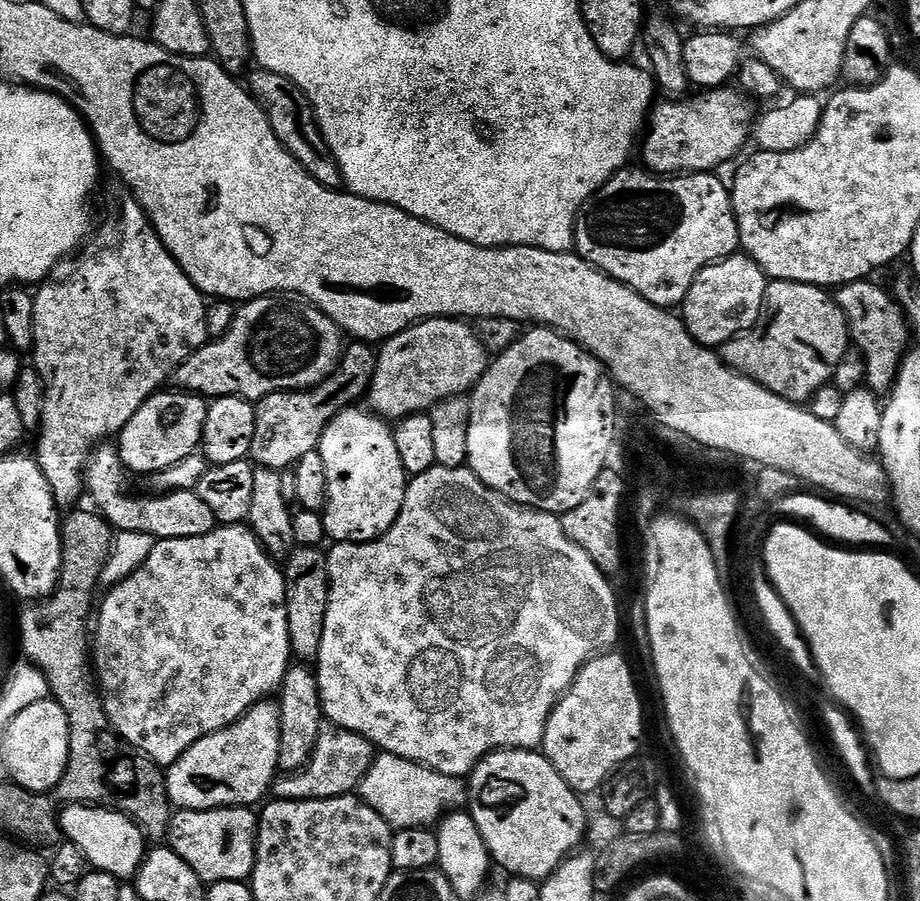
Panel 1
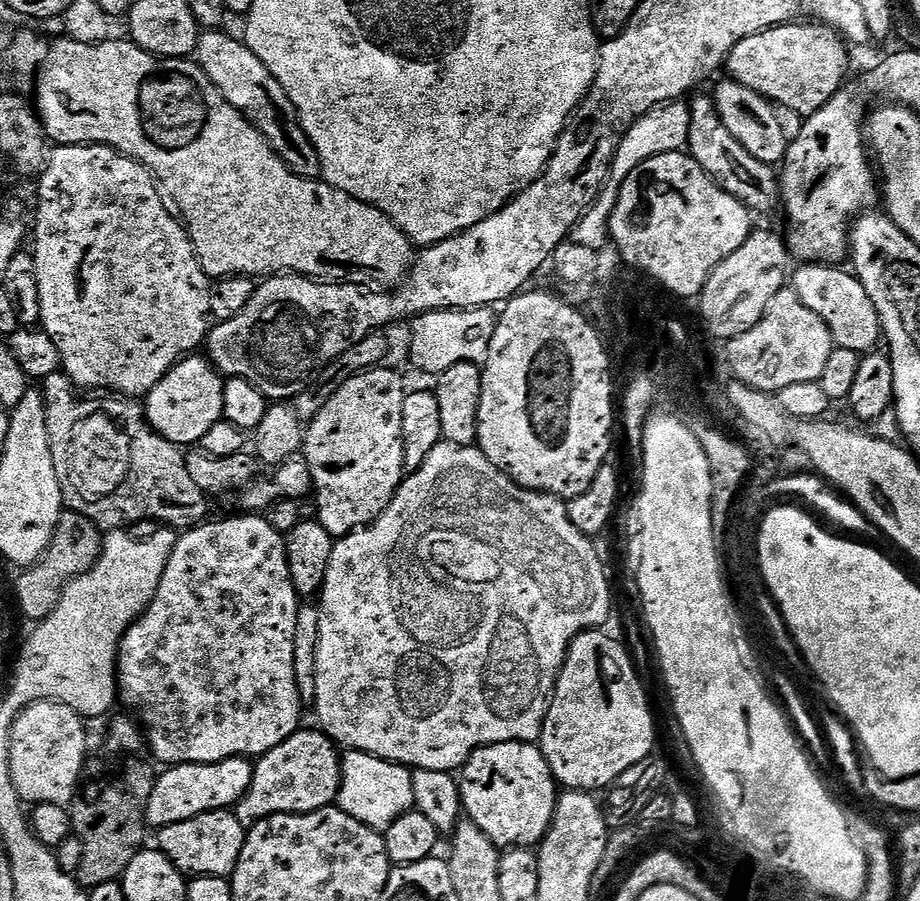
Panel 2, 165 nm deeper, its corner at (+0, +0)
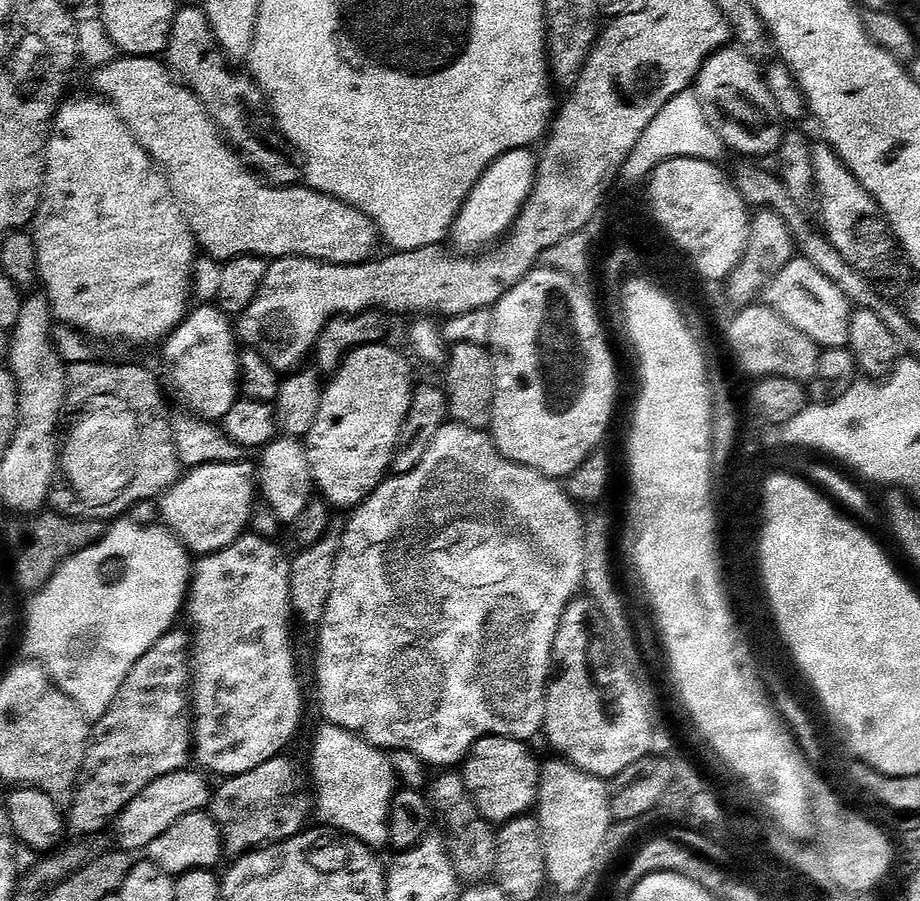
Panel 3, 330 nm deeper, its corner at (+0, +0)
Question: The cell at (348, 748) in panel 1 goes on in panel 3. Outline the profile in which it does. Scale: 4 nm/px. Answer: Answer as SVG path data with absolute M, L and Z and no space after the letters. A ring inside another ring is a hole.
M288 754L270 758L270 762L262 762L262 766L254 770L246 770L246 774L229 776L221 784L223 785L220 788L218 786L213 791L208 810L223 834L225 853L232 858L244 856L255 848L276 844L279 840L298 835L299 832L305 831L309 823L308 815L311 817L314 812L313 793L309 785L308 788L304 785L304 776L300 773L299 766L288 757Z

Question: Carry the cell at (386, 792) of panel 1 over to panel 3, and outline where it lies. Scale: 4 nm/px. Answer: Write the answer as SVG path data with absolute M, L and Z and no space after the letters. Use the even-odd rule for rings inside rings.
M321 723L321 728L317 730L316 737L312 740L312 776L316 779L316 788L314 784L314 812L318 817L319 823L327 826L337 832L344 832L348 836L358 838L362 843L367 844L373 850L380 850L388 844L388 815L390 814L390 802L392 801L393 792L397 791L398 781L395 772L392 771L391 759L376 745L371 744L368 740L363 740L361 736L357 736L355 732L346 730L342 726L334 726L333 724Z

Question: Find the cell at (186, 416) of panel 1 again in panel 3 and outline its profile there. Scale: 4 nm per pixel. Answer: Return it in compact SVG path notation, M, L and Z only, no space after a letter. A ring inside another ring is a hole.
M193 307L188 317L163 341L164 360L172 367L172 384L188 403L187 411L199 419L223 421L241 395L238 333L233 321L219 308Z

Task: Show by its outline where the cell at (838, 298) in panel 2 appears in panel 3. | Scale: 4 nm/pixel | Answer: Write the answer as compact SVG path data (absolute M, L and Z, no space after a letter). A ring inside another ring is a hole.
M803 258L792 259L765 286L762 300L767 307L786 318L790 326L802 330L802 334L806 334L806 338L810 338L821 349L848 347L853 305L846 294L842 294L842 290L838 290L838 286L834 286L834 282L830 282L830 278L826 278L826 274L822 274L822 270L818 270L818 266L810 261Z

